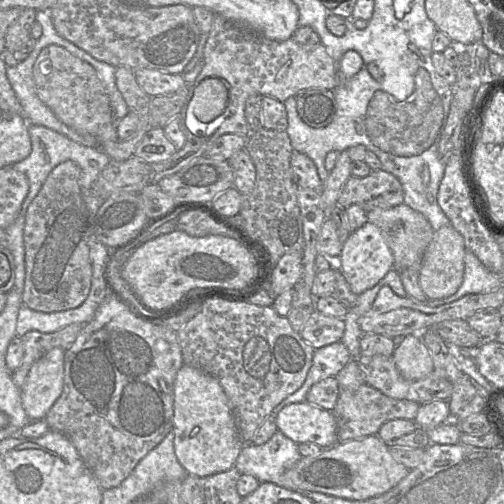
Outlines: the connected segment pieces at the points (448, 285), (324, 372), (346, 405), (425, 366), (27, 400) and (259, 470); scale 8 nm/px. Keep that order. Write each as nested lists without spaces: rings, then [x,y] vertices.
[[[452,225],[434,232],[419,269],[419,284],[428,300],[446,298],[457,292],[463,282],[466,252],[463,236]]]
[[[340,341],[314,350],[311,368],[302,386],[286,397],[276,408],[306,401],[310,387],[318,381],[335,377],[350,361],[352,356],[348,348]]]
[[[366,384],[355,391],[340,391],[337,403],[332,410],[337,423],[337,443],[376,435],[381,426],[390,420],[414,421],[419,408],[420,404],[417,402],[390,398]]]
[[[410,334],[393,339],[396,347],[391,358],[404,379],[419,380],[433,373],[432,357],[420,335]]]
[[[57,347],[49,350],[32,365],[20,387],[22,406],[32,421],[44,420],[62,393],[64,353]]]
[[[277,431],[263,444],[243,444],[234,468],[260,482],[270,482],[289,489],[285,472],[301,458],[298,444]]]

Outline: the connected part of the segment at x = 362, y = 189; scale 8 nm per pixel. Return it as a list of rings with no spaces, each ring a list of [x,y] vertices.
[[[366,151],[364,161],[372,172],[365,177],[351,176],[341,191],[337,206],[346,209],[356,204],[370,211],[403,204],[404,192],[400,181],[382,169],[380,160],[372,151]]]

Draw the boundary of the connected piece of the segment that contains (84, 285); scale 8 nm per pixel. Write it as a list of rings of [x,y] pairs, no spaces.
[[[74,161],[58,164],[47,176],[37,195],[24,213],[23,241],[25,249],[25,280],[22,303],[40,312],[58,312],[81,305],[88,297],[92,281],[90,245],[93,218],[85,205],[80,188],[81,169]]]

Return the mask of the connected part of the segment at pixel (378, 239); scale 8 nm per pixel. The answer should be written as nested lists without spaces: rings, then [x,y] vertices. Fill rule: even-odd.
[[[367,222],[349,235],[342,245],[339,257],[334,261],[335,267],[342,271],[351,290],[357,296],[374,287],[394,267],[390,247],[381,230],[371,222]]]

